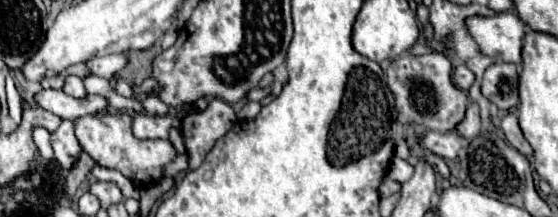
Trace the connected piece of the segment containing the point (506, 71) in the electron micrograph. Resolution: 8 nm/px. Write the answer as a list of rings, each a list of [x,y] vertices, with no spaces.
[[[494,62],[482,82],[482,94],[498,108],[510,110],[518,106],[518,66],[506,62]]]

